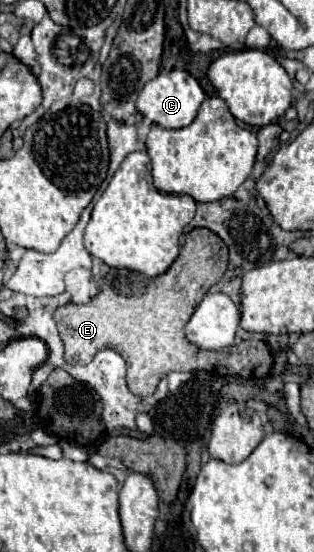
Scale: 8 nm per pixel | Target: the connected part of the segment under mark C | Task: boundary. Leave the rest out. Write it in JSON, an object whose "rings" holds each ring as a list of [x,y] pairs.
{"rings":[[[172,69],[168,73],[160,73],[156,79],[148,81],[136,101],[136,107],[144,117],[148,117],[152,123],[166,127],[166,129],[180,129],[194,121],[202,101],[206,99],[206,93],[202,91],[200,83],[182,69]]]}

